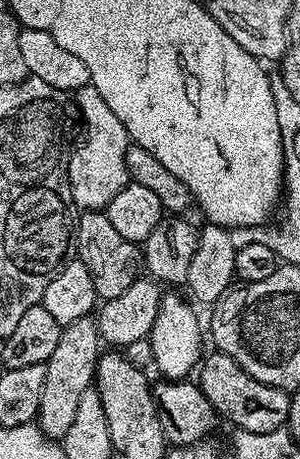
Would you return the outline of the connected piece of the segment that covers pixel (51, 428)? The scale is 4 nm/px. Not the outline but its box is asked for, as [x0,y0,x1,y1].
[36,315,104,442]

